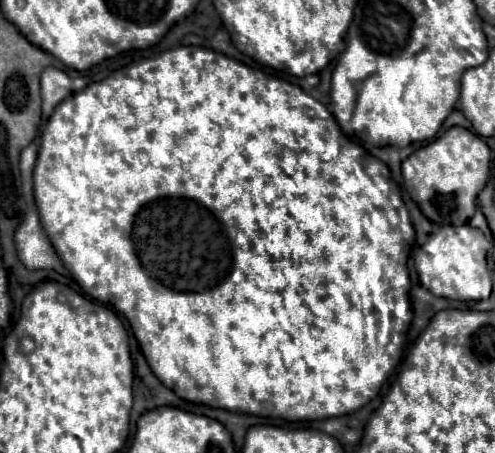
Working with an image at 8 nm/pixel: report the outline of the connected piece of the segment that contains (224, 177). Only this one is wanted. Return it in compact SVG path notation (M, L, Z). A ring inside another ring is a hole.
M178 45L171 48L171 50L158 53L157 56L133 62L116 70L105 80L89 84L85 90L81 90L81 92L73 94L69 100L61 102L57 106L57 110L53 112L53 116L49 118L47 126L43 128L41 148L39 148L37 164L35 164L33 171L35 204L37 204L37 210L39 210L39 216L41 216L41 224L43 224L45 232L47 232L49 240L53 242L53 248L57 250L59 258L73 272L73 278L83 288L83 292L87 292L91 298L95 298L99 302L111 304L117 312L121 312L129 320L131 330L133 330L133 334L135 334L135 338L137 338L137 342L139 342L139 346L141 346L141 350L143 350L143 354L145 354L153 374L167 388L171 388L179 398L194 404L204 404L213 406L213 408L225 408L229 412L241 412L241 414L253 414L253 416L265 416L265 418L283 418L283 420L289 420L289 422L323 420L323 418L333 418L333 416L345 416L345 414L351 414L351 412L359 410L361 406L369 404L377 396L381 384L387 381L391 372L395 370L401 360L405 334L407 334L407 328L409 328L409 324L413 320L412 303L409 294L411 284L409 272L407 272L407 261L410 257L411 247L415 242L416 232L400 192L394 192L399 191L398 186L389 183L394 182L391 180L388 167L381 160L369 156L359 144L349 140L339 130L333 114L319 100L315 100L313 96L305 94L299 86L295 86L291 82L268 75L265 72L261 72L261 70L249 68L249 66L245 66L245 64L241 64L241 62L221 54L221 52L213 52L213 50L192 45ZM219 326L229 326L229 338L221 338Z

